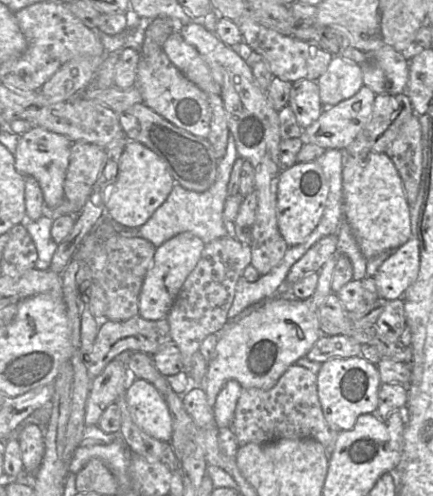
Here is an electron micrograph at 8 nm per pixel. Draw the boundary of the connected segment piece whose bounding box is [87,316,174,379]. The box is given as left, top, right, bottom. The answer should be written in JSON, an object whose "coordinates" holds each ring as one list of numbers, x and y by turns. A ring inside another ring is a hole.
{"coordinates":[[134,316,125,321,108,320,99,327,92,351,87,356,88,375,94,379,117,355,125,350,153,355,163,348,173,345,170,326,166,318,145,320,140,316]]}

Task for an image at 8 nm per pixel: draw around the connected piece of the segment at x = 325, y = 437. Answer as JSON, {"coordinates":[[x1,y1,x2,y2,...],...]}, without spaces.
{"coordinates":[[292,365,271,389,242,388,231,431,240,445,263,444,278,439,314,439,329,453,339,432,327,423,317,393,317,374]]}

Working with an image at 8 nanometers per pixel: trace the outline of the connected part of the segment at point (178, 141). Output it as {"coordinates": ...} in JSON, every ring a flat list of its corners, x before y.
{"coordinates":[[143,102,131,106,118,115,126,138,146,146,157,154,166,164,175,185,180,185,188,191,201,193,214,183,218,159,206,138,195,136,176,127]]}

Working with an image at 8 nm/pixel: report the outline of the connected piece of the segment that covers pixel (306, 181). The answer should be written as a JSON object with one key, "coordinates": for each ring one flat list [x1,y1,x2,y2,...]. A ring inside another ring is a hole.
{"coordinates":[[316,161,296,162,279,174,276,215,280,234,289,247,303,243,319,224,327,206,331,184]]}

